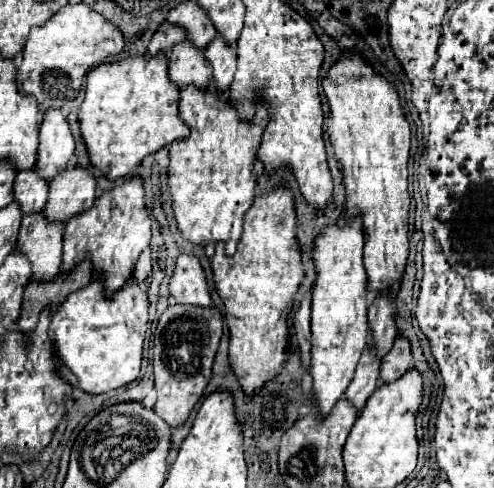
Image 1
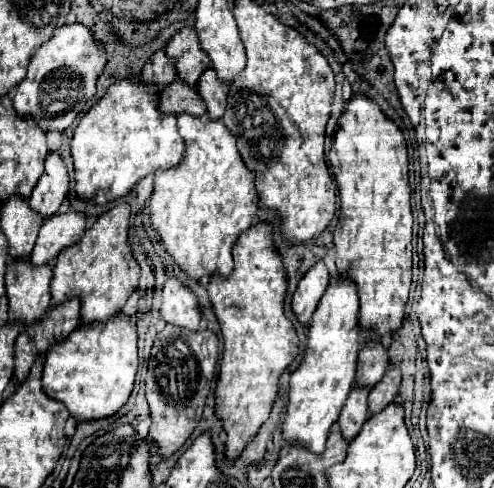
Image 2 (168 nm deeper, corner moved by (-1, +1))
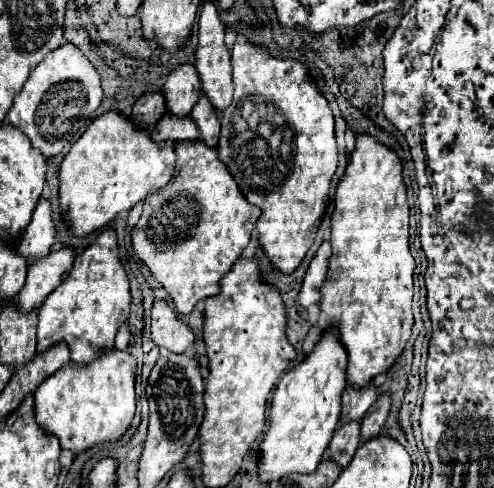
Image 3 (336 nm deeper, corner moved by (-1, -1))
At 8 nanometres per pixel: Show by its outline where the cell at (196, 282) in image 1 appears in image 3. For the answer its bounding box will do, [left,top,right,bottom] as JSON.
[152,300,194,352]

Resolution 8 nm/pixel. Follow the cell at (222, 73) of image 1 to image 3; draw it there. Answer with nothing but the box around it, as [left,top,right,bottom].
[190,96,220,146]

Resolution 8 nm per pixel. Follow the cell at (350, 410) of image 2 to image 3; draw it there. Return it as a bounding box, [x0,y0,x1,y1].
[330,422,360,468]

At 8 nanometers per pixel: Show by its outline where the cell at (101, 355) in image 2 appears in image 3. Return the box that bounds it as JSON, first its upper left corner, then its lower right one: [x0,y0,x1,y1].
[36,348,136,454]

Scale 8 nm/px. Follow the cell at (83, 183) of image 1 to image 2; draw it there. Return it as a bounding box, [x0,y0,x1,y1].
[30,208,86,266]

